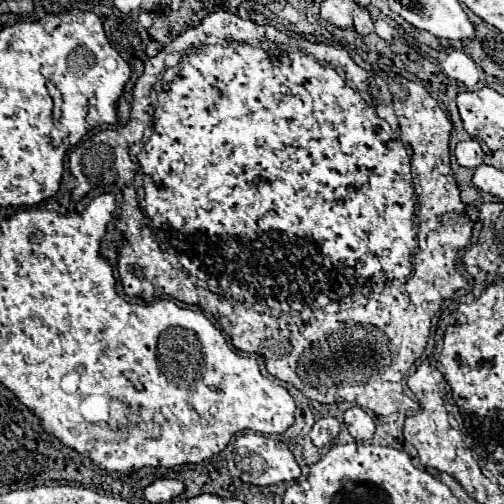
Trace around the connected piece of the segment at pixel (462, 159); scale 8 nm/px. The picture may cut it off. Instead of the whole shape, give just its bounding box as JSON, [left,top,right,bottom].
[455,139,483,167]

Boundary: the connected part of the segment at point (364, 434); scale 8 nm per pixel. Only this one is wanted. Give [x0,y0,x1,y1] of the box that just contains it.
[345,407,375,441]

